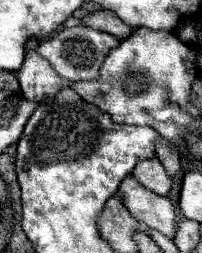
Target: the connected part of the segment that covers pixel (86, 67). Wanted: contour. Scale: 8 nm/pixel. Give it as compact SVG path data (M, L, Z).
M78 26L78 28L64 28L50 40L44 40L40 44L40 56L52 62L52 68L62 74L68 82L80 82L80 80L96 80L98 78L98 68L108 56L112 48L116 48L120 42L112 38L110 34L98 32L88 26Z

